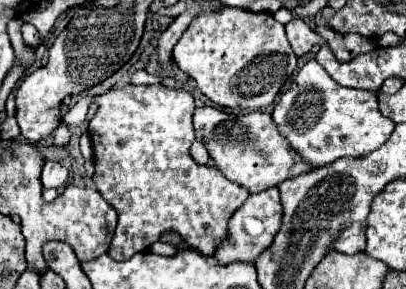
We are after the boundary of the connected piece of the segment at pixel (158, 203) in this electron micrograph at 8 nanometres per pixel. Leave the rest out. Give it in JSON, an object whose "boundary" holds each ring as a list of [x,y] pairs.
{"boundary":[[[125,84],[121,88],[113,88],[101,96],[95,96],[95,102],[97,112],[87,128],[93,144],[93,180],[101,196],[119,214],[119,224],[115,228],[107,254],[113,260],[129,260],[133,254],[145,252],[153,242],[161,238],[161,234],[175,232],[191,248],[199,250],[205,256],[211,256],[217,244],[227,236],[227,222],[231,214],[247,200],[249,192],[243,186],[229,182],[219,170],[211,166],[199,166],[189,156],[189,146],[195,138],[191,124],[195,110],[193,96],[185,88],[173,88],[165,84]]]}

